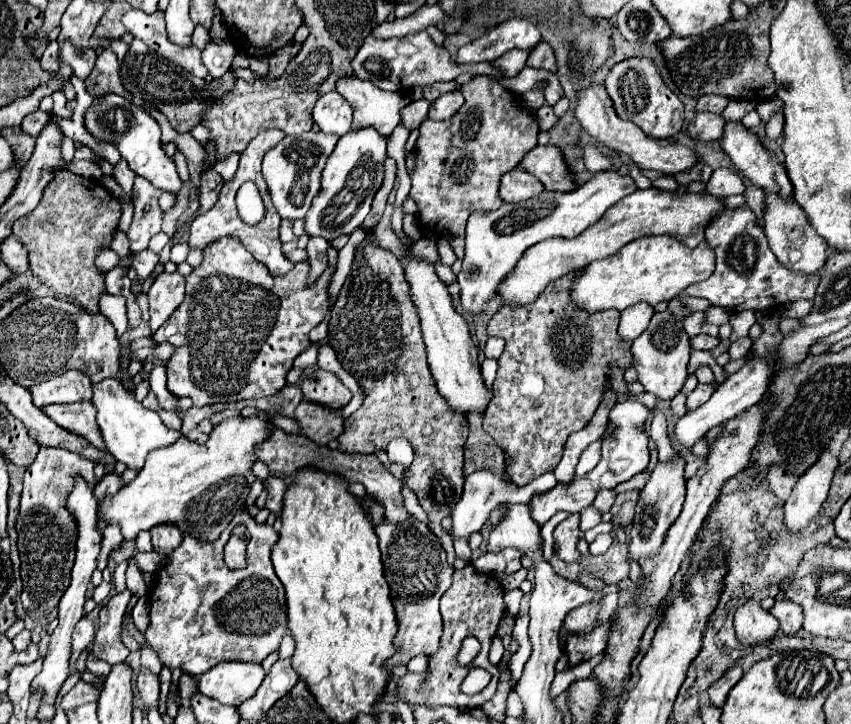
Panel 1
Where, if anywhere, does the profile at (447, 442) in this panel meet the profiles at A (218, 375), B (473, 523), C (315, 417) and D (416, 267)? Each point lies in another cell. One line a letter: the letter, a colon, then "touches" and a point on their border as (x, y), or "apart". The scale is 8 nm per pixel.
A: touches (328, 311)
B: touches (458, 498)
C: touches (343, 429)
D: touches (425, 348)

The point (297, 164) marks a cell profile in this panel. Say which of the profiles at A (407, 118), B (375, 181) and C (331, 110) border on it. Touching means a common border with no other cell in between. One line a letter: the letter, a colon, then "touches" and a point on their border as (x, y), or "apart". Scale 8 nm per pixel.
A: apart
B: touches (321, 178)
C: touches (330, 132)

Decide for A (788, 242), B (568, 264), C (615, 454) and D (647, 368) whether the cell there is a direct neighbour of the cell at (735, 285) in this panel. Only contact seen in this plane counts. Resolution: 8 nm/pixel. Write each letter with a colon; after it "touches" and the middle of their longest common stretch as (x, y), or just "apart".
A: touches (783, 263)
B: touches (712, 221)
C: apart
D: apart

